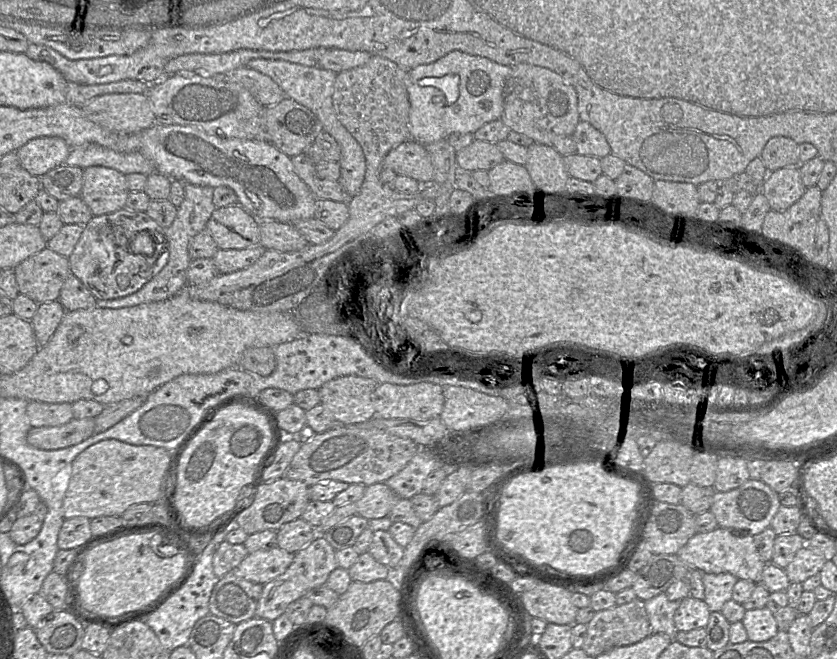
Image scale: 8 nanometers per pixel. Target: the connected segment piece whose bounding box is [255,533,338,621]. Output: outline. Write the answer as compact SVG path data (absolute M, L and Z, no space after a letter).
M318 533L310 544L294 554L292 563L283 574L263 584L255 617L274 621L284 614L290 603L305 596L311 589L324 585L330 573L337 567L336 550Z

